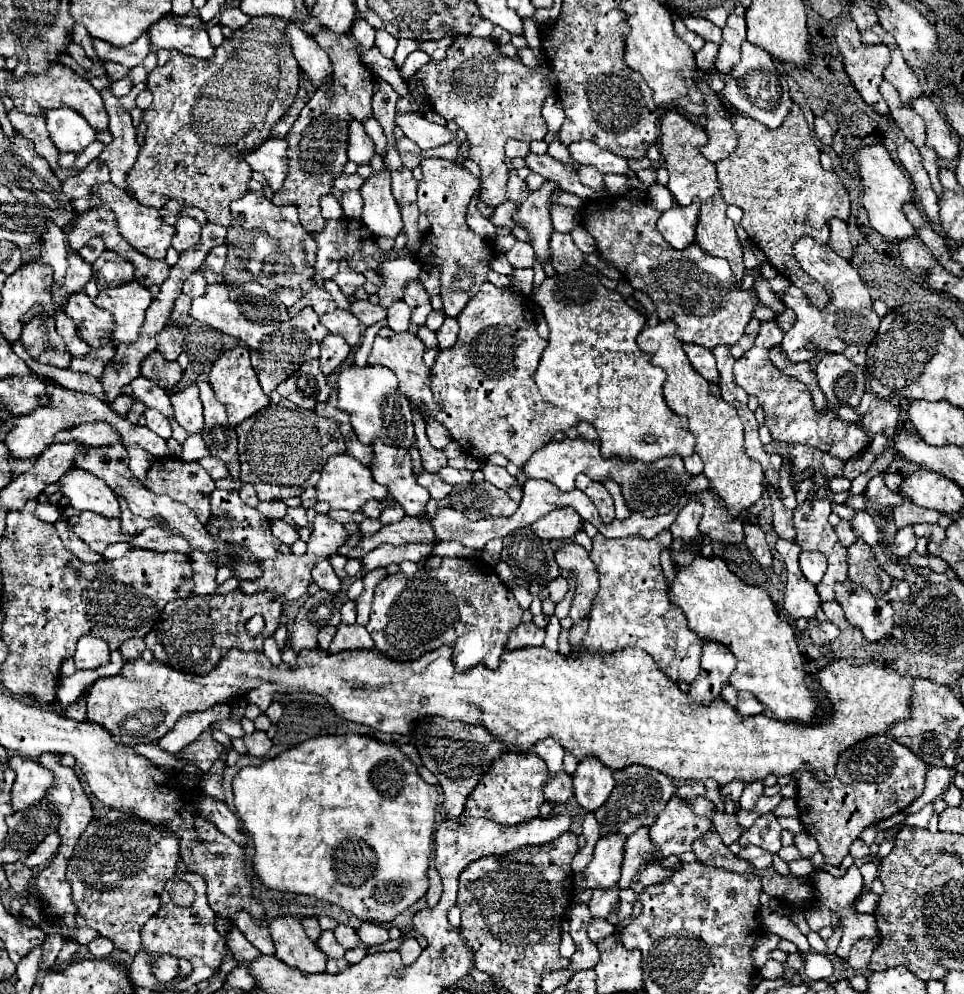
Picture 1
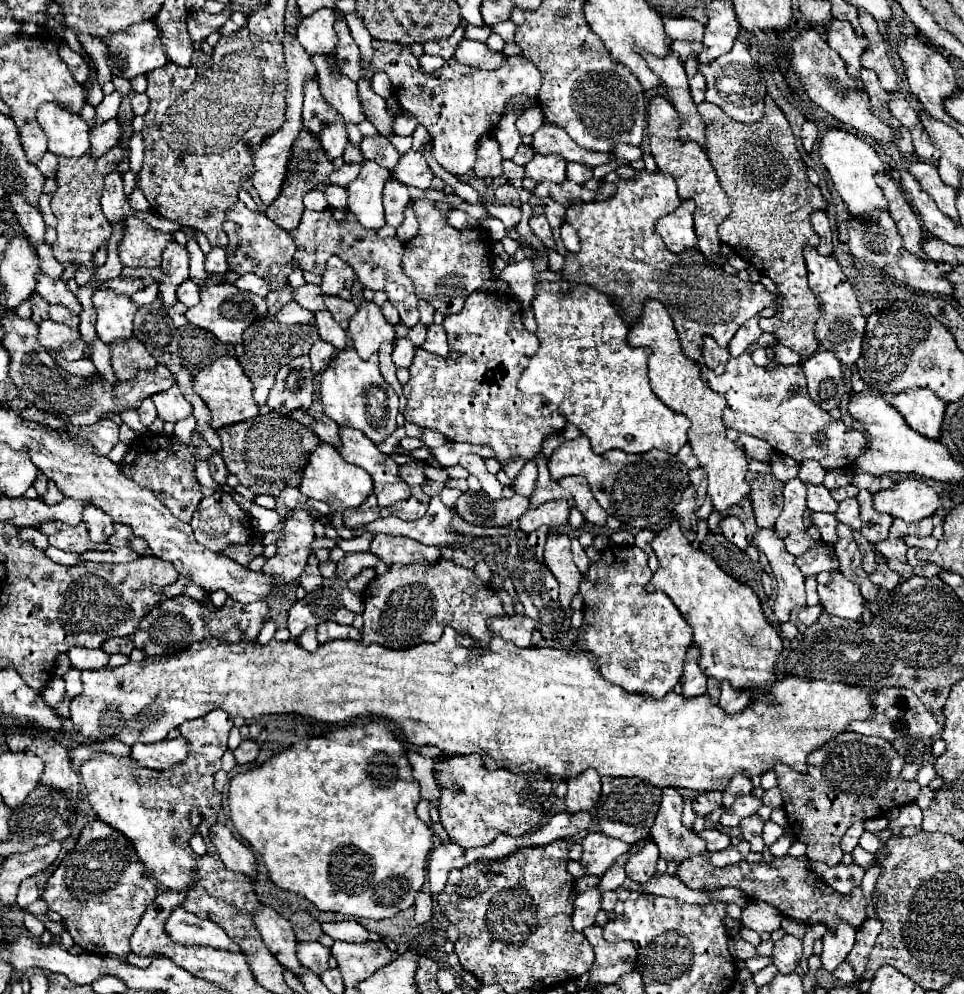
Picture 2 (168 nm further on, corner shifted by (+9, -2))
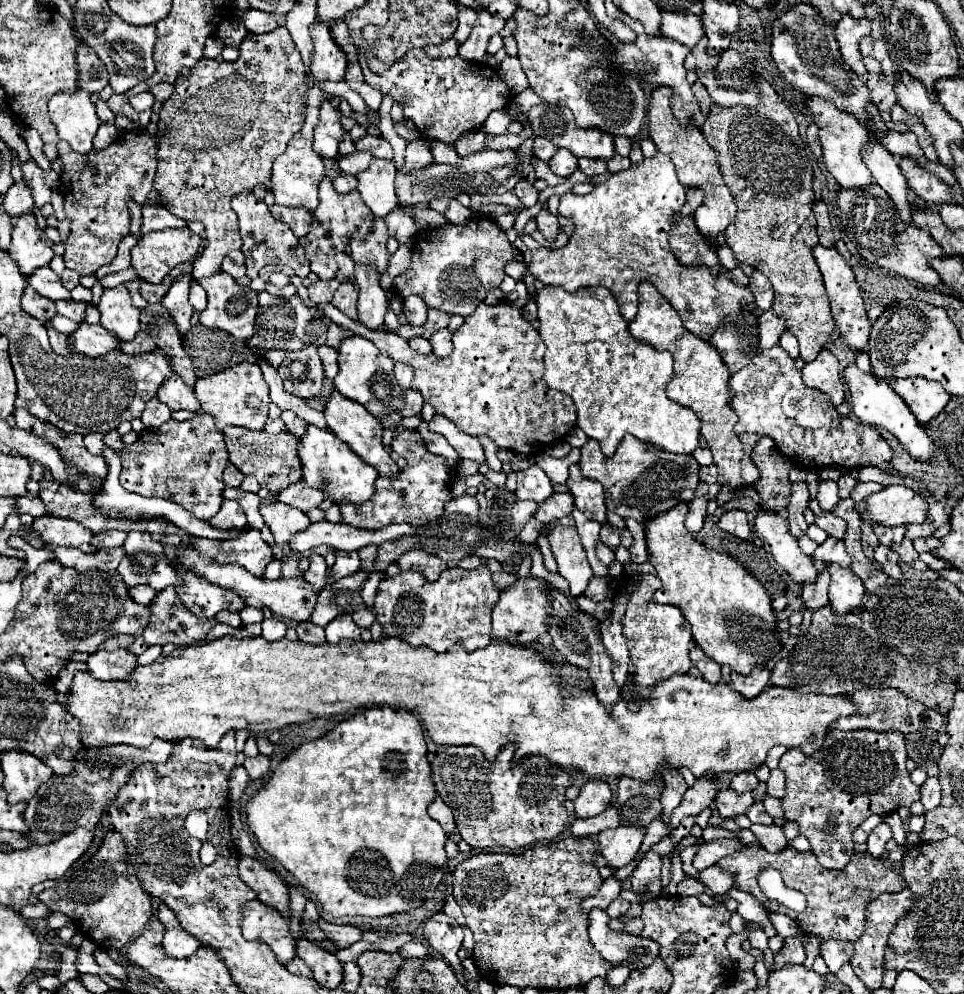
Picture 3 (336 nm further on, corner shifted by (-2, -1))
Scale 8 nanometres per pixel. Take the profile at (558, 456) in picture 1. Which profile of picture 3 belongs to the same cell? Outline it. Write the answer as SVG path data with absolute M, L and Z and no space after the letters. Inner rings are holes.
M633 435L623 437L613 457L605 457L597 441L587 441L581 447L579 467L587 479L595 479L603 485L607 507L619 517L635 519L645 523L647 519L669 511L677 503L689 503L699 485L699 463L693 455L675 455L645 441L639 441ZM621 501L621 507L619 507Z

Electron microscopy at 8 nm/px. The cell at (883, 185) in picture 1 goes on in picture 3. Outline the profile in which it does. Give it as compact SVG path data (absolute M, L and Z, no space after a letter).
M807 97L805 103L813 113L813 123L819 127L825 167L835 177L835 181L841 187L867 187L875 183L871 171L867 169L867 165L863 165L861 159L861 147L869 141L869 131L851 113L837 109L835 105L831 105L831 101L825 101L823 97Z

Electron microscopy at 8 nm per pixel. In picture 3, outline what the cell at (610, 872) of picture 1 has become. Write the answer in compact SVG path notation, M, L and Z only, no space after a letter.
M621 825L617 829L605 829L597 835L601 855L613 865L627 865L639 851L641 841L645 837L645 829L637 825Z

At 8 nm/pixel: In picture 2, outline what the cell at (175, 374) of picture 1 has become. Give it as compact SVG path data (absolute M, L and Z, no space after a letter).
M136 338L114 342L110 348L112 348L112 368L120 380L132 380L136 378L136 372L154 370L158 366L152 354L148 354L146 346Z

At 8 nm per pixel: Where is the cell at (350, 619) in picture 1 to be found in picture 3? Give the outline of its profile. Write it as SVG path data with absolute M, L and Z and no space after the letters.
M361 609L357 613L353 613L355 617L355 623L361 627L361 629L371 629L373 621L375 621L375 613L371 609Z

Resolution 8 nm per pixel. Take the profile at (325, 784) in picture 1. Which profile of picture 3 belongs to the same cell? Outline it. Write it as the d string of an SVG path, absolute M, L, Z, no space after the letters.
M379 705L373 709L365 709L345 721L341 721L335 729L331 729L325 737L305 743L299 747L295 753L291 753L287 759L283 759L269 779L269 783L249 801L247 807L247 819L249 827L255 833L257 843L269 853L275 861L279 861L291 875L297 877L297 881L309 889L319 903L323 905L325 913L331 913L333 917L343 917L343 915L365 915L365 917L385 917L401 911L411 911L429 901L443 879L443 867L447 863L447 853L445 853L445 841L447 835L443 827L429 817L427 807L435 799L435 787L431 779L431 765L427 761L427 745L423 737L423 727L421 723L403 707L391 707L391 705Z

